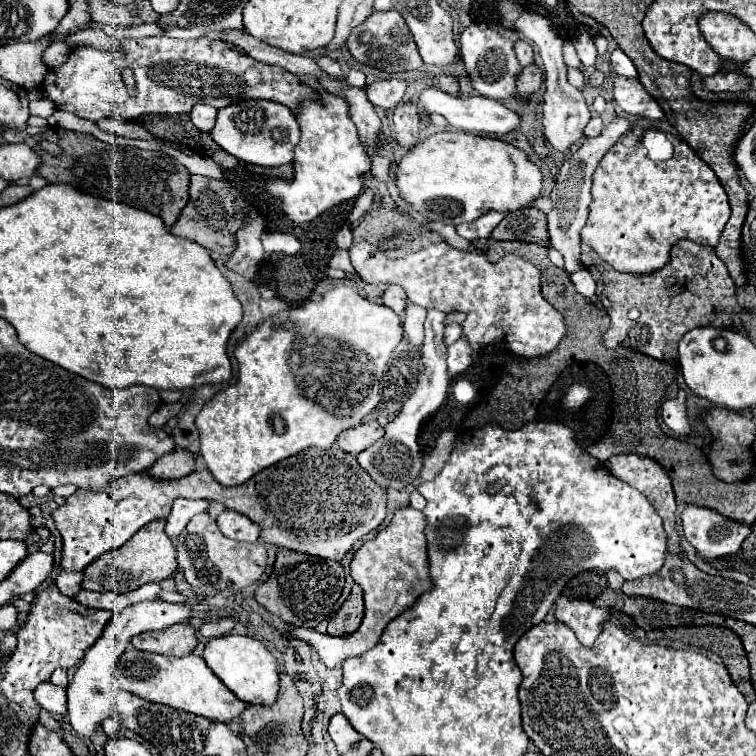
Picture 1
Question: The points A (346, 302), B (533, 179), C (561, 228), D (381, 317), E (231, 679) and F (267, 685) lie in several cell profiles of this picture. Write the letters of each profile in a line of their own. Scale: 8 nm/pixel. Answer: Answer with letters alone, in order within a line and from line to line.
A D
B
C
E F

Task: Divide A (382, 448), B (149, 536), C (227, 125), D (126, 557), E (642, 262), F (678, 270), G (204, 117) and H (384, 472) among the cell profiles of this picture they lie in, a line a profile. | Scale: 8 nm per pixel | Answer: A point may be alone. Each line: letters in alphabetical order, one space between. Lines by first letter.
A H
B D
C
E
F
G

